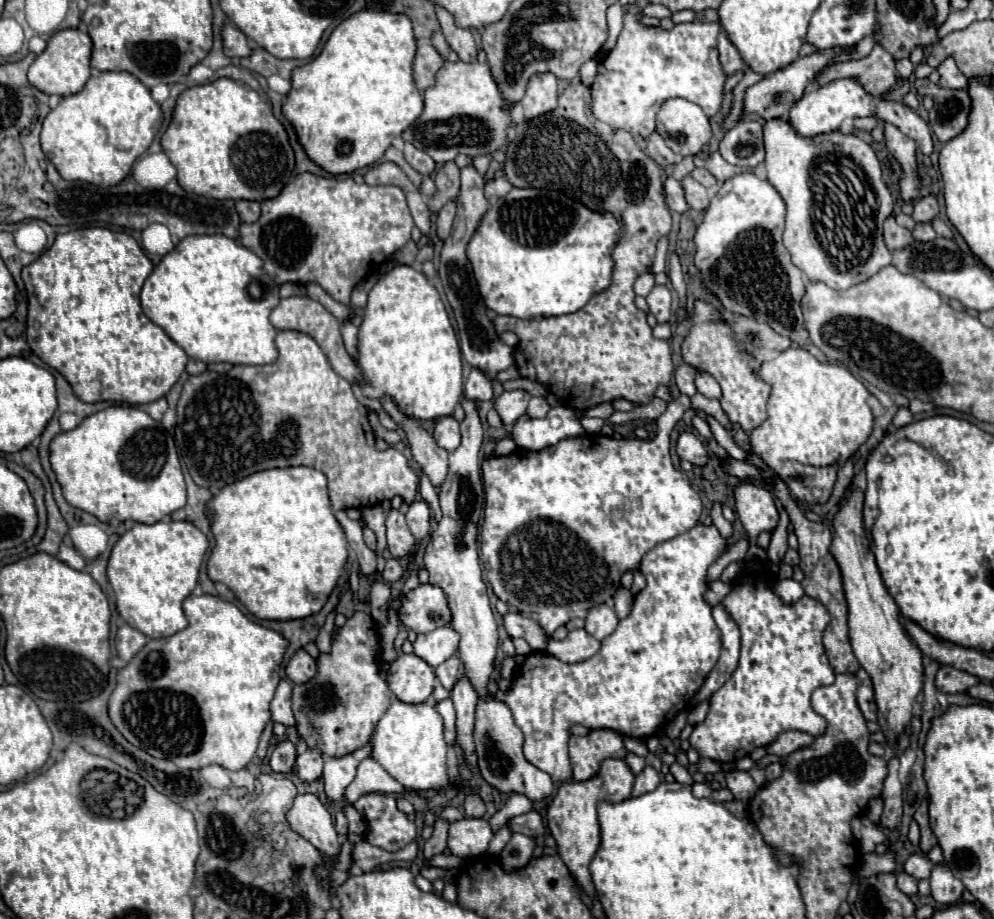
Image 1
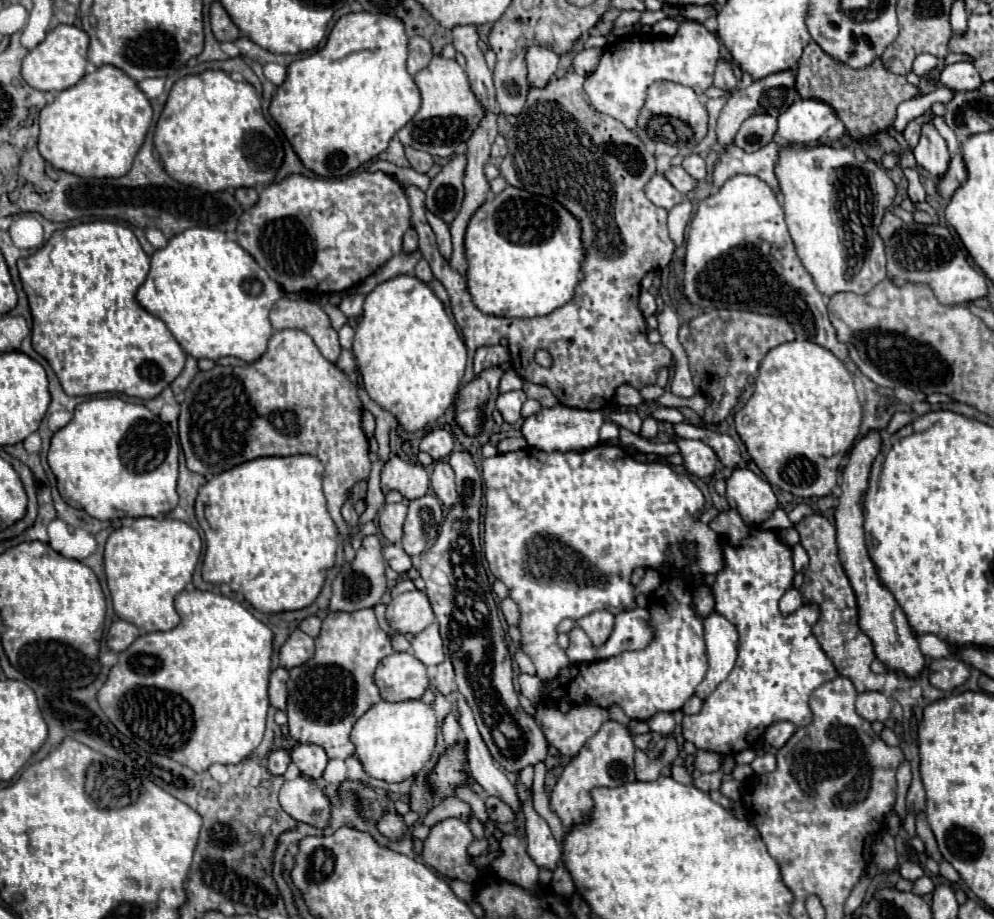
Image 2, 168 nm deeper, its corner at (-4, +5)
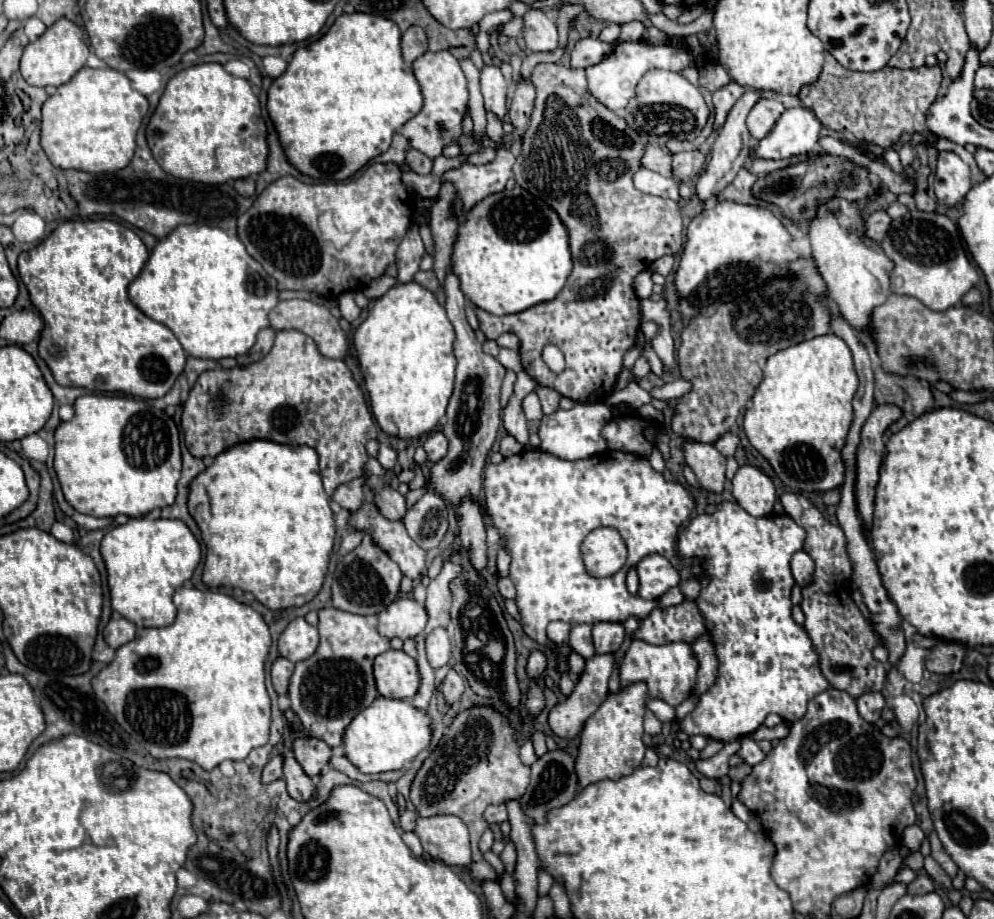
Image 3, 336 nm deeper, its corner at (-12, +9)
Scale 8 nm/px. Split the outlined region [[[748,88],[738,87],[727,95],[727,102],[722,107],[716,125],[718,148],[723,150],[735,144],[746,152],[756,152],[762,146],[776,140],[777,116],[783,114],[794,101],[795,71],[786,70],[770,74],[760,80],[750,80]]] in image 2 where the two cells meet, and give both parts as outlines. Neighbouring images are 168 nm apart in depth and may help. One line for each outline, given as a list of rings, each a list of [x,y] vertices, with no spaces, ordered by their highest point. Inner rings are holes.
[[[786,70],[770,74],[760,80],[750,80],[748,88],[738,87],[727,95],[727,102],[722,107],[716,125],[716,136],[718,148],[723,150],[734,143],[735,136],[742,122],[755,114],[770,114],[777,117],[783,114],[794,101],[795,93],[795,71]]]
[[[770,114],[752,115],[742,122],[734,144],[746,152],[756,152],[776,140],[776,129],[777,117]]]

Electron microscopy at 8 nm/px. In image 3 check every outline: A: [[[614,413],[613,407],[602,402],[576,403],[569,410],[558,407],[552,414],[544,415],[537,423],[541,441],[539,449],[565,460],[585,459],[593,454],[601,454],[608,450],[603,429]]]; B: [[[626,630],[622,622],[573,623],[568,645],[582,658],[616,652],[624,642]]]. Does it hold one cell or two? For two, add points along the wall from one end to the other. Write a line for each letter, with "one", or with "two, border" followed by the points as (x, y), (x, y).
A: one
B: two, border (592, 625), (591, 637), (596, 653)

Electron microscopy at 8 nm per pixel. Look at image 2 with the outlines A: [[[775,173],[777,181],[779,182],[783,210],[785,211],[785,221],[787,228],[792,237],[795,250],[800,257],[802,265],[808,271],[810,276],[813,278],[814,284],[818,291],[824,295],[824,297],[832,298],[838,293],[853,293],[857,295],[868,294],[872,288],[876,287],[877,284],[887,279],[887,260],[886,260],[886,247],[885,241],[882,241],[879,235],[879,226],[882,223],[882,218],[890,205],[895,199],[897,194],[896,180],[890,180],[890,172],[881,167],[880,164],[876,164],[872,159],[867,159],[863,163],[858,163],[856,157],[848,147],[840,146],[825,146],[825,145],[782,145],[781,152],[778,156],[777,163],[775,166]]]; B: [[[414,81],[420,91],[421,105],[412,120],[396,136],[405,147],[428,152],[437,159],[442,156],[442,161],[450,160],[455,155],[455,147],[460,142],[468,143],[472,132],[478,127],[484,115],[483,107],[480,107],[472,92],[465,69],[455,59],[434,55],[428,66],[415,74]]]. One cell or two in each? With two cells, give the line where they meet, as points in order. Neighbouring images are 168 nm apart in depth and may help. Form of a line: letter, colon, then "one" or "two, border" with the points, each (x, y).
A: one
B: one

